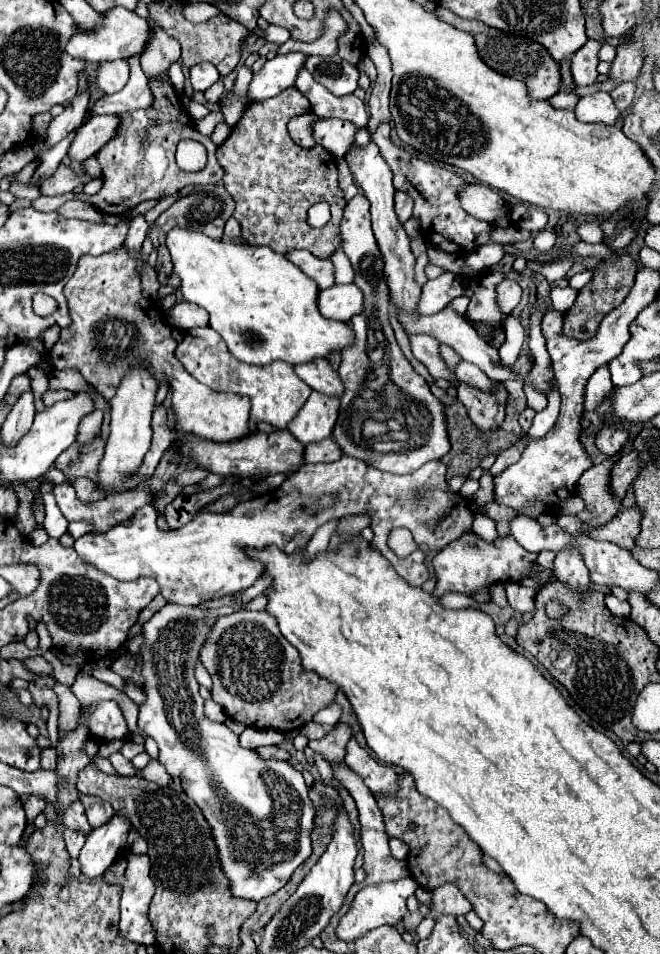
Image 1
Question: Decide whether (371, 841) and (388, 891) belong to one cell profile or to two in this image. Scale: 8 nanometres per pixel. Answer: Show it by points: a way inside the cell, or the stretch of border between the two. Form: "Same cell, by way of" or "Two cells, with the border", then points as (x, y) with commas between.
Two cells, with the border (344, 912), (349, 911), (355, 895), (362, 888), (372, 884), (379, 884), (380, 882), (395, 882), (410, 876)

